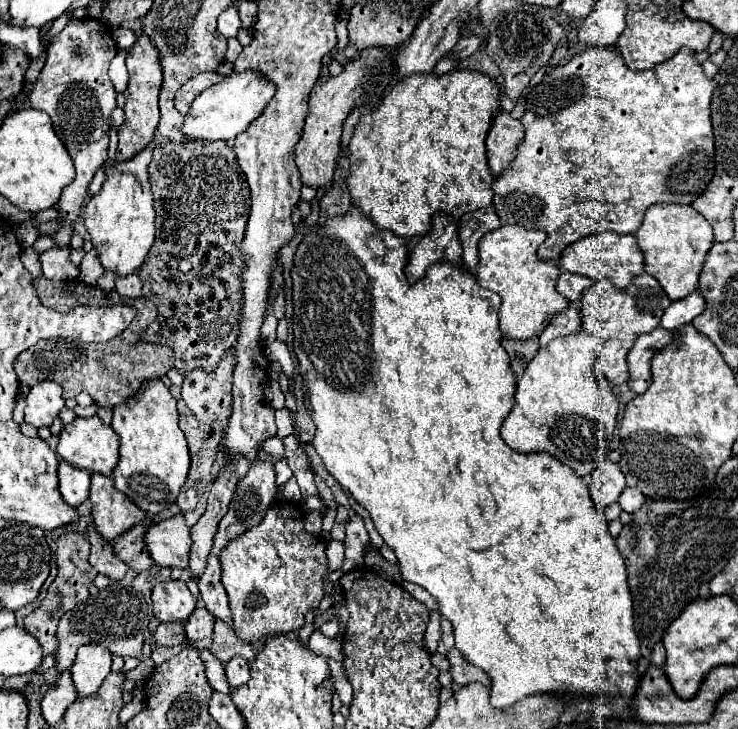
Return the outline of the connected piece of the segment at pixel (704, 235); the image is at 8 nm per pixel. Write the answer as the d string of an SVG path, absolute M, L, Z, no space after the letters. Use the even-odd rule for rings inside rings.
M676 203L652 205L644 215L636 239L644 253L646 273L658 279L670 301L684 299L698 289L704 257L714 243L712 225L698 211L694 211L690 205Z

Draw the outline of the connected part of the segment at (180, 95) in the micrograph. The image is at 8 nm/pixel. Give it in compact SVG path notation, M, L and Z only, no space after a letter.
M200 73L200 75L196 75L194 79L190 79L188 83L184 83L184 85L178 89L176 99L174 99L176 109L178 109L182 115L186 115L186 113L190 111L192 101L194 101L204 89L212 87L212 85L218 83L220 79L224 79L224 77L218 75L218 73Z

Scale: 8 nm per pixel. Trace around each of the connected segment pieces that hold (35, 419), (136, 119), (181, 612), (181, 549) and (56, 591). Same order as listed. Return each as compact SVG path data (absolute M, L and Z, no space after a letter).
M52 381L34 385L26 397L26 423L34 427L50 427L64 407L62 389Z
M140 35L136 45L130 49L128 57L126 57L126 67L128 67L128 87L124 91L126 95L126 105L124 105L124 113L126 119L122 123L122 127L118 129L118 151L116 151L116 163L128 161L134 155L138 155L142 149L146 149L146 145L154 139L154 131L160 119L158 113L158 93L160 93L160 85L162 85L162 73L160 73L160 55L156 53L156 49L150 45L148 37Z
M172 579L154 585L152 605L154 605L154 617L160 623L172 623L172 621L186 623L186 619L196 607L196 599L186 587L186 581Z
M182 513L150 525L144 533L144 543L150 557L160 567L188 567L188 553L192 543L190 529L186 527Z
M68 531L64 535L58 537L58 549L56 549L56 565L58 565L58 575L52 581L52 585L46 591L46 597L42 599L42 603L24 617L24 629L36 637L36 641L42 647L44 655L52 655L56 649L56 625L60 621L60 617L74 609L78 603L88 599L88 585L94 581L94 577L98 575L96 569L92 569L88 555L90 555L90 541L84 533L78 531Z

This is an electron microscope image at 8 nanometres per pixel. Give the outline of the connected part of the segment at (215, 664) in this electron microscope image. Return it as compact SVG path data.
M196 649L196 651L206 665L206 677L208 677L208 683L212 685L212 689L216 689L220 693L230 693L230 685L226 681L224 665L220 663L220 659L214 653L210 653L208 649Z

